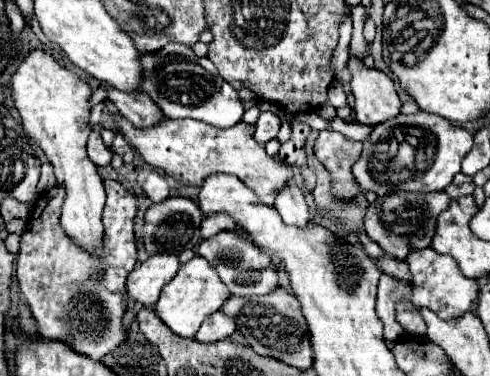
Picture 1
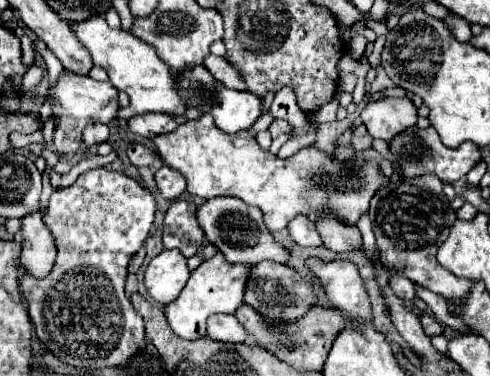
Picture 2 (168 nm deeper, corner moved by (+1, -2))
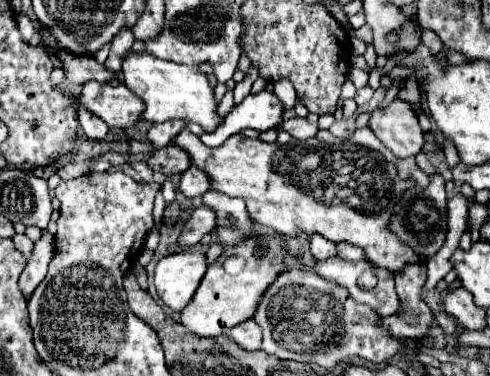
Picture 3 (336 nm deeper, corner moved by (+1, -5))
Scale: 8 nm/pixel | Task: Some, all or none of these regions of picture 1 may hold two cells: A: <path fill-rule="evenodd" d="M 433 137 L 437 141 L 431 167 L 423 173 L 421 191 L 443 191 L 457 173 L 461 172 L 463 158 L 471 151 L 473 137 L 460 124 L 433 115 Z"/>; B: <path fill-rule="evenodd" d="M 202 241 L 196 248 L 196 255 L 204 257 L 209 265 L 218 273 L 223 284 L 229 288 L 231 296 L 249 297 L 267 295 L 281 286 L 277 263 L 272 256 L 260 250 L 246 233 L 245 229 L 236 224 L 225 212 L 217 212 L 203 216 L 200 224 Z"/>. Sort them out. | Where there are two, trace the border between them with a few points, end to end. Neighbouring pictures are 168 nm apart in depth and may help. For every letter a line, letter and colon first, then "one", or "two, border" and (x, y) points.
A: one
B: two, border (202, 240), (221, 230), (228, 230), (235, 231), (255, 246)

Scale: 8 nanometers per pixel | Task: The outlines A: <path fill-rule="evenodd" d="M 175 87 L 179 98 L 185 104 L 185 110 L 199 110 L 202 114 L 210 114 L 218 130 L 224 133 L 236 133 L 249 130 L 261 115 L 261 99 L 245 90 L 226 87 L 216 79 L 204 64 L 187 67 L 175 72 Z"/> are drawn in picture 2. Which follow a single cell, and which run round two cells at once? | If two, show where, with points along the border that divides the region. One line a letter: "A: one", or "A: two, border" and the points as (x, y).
A: one

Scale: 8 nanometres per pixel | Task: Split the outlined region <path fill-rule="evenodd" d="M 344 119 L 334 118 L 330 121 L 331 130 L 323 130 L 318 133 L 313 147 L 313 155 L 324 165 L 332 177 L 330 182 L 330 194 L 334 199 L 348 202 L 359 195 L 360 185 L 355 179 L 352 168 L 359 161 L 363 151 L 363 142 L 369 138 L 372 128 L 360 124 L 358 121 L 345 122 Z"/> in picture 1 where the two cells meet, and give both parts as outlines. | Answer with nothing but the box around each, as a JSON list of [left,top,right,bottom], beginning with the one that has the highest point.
[[330,118,372,141],[313,130,363,201]]

